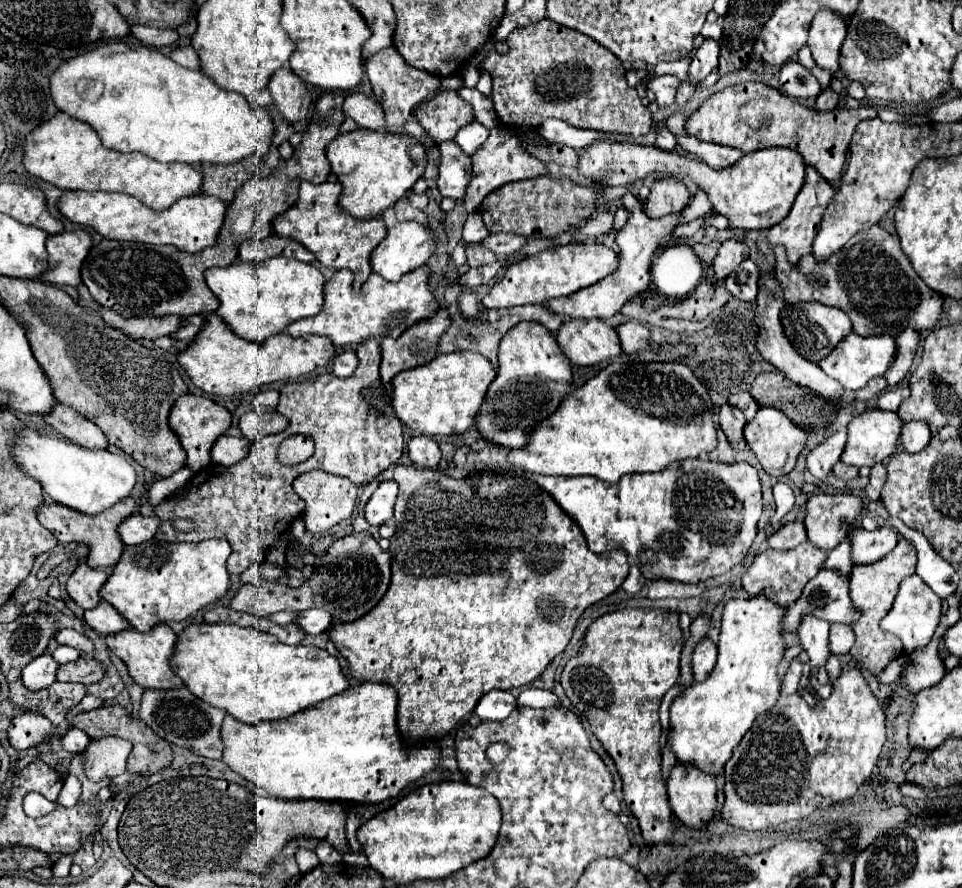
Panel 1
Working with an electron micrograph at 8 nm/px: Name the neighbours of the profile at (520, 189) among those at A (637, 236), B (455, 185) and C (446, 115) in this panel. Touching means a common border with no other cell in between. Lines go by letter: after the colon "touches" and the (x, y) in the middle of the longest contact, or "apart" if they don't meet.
A: apart
B: apart
C: apart

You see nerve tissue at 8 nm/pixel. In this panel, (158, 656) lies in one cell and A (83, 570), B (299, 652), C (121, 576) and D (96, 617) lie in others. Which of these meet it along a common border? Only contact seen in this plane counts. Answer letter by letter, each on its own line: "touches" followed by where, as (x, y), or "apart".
A: apart
B: touches (171, 664)
C: touches (150, 629)
D: touches (118, 631)

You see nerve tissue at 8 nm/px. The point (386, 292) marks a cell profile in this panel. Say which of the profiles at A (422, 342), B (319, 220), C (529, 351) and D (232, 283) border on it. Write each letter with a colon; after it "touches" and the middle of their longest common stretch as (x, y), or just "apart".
A: touches (412, 326)
B: touches (353, 278)
C: apart
D: touches (312, 315)

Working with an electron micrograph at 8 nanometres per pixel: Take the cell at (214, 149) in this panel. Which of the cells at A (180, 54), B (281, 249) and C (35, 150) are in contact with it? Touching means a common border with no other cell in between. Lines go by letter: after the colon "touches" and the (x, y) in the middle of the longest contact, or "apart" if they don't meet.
A: touches (183, 65)
B: apart
C: touches (117, 149)

